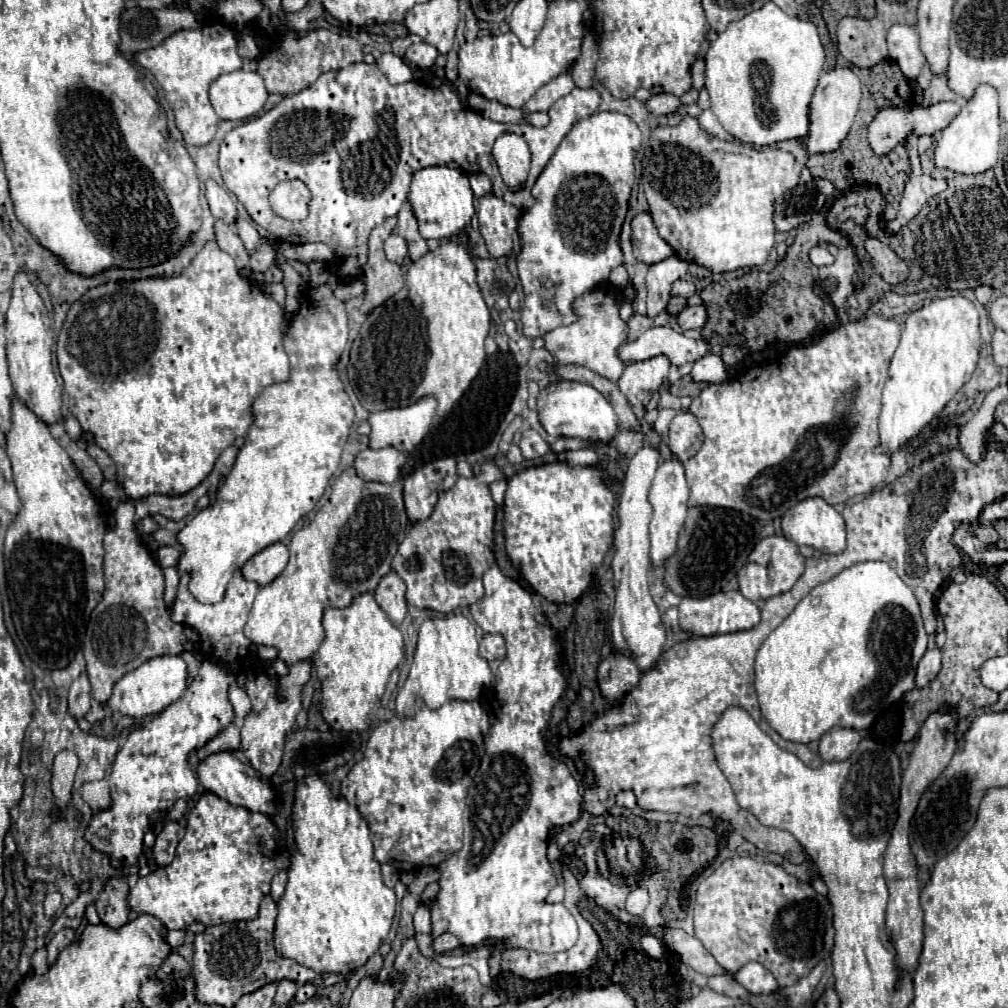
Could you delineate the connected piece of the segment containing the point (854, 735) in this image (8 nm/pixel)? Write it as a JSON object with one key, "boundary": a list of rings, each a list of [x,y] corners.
{"boundary":[[[833,727],[819,741],[819,755],[823,761],[845,761],[859,745],[861,737],[855,729]]]}

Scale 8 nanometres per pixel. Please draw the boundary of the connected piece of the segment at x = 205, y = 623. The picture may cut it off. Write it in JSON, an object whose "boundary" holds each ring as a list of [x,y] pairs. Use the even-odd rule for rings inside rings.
{"boundary":[[[237,571],[233,575],[233,579],[229,581],[229,585],[227,585],[223,601],[215,603],[215,605],[203,605],[189,591],[189,577],[191,577],[189,573],[181,575],[175,601],[171,605],[167,605],[167,613],[169,613],[169,617],[175,623],[191,627],[191,629],[195,629],[199,633],[199,641],[201,641],[199,643],[199,651],[201,651],[203,659],[219,663],[219,665],[227,667],[227,671],[231,671],[231,673],[239,673],[243,669],[251,669],[251,665],[245,663],[245,659],[249,655],[253,655],[255,659],[259,659],[263,665],[269,665],[271,661],[275,661],[279,657],[279,649],[267,647],[267,645],[255,645],[253,641],[249,641],[243,635],[243,627],[247,623],[247,613],[249,613],[249,609],[253,605],[255,595],[261,589],[259,585],[255,585],[255,581],[247,581],[243,577],[243,573]]]}

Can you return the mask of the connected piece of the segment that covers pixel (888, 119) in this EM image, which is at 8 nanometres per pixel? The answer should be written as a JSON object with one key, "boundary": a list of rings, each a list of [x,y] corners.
{"boundary":[[[957,101],[937,103],[931,107],[923,107],[923,105],[915,105],[915,103],[911,103],[907,107],[883,107],[875,113],[873,121],[867,127],[867,141],[875,155],[887,155],[899,143],[909,139],[911,135],[923,137],[923,135],[933,135],[937,131],[943,131],[953,121],[953,117],[959,113],[959,109],[961,109],[961,105]]]}

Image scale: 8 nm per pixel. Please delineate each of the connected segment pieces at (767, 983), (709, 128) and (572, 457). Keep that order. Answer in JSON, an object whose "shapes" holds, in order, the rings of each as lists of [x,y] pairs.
{"shapes":[[[[759,963],[743,965],[737,971],[735,979],[737,979],[739,985],[743,985],[749,993],[755,993],[755,995],[759,995],[759,993],[773,993],[779,987],[775,977],[773,977],[773,973],[767,967],[759,965]]],[[[705,109],[705,111],[699,115],[699,125],[701,125],[707,133],[711,133],[711,135],[715,135],[715,137],[719,137],[719,139],[727,139],[727,141],[733,139],[733,137],[721,127],[721,123],[717,121],[717,117],[713,115],[711,109]]],[[[595,449],[565,451],[565,453],[559,453],[559,461],[567,461],[571,465],[593,465],[599,461],[599,453]]]]}

